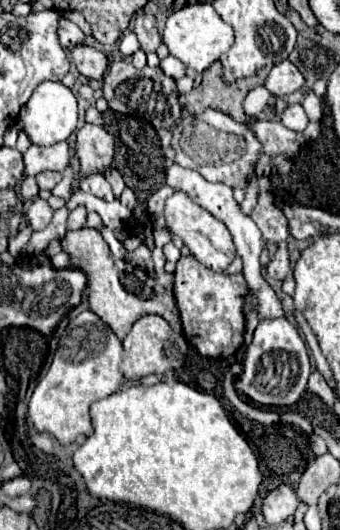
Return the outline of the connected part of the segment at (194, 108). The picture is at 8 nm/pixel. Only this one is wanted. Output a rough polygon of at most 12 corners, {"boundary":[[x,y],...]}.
{"boundary":[[216,60],[202,72],[200,86],[186,94],[186,110],[206,108],[246,122],[242,102],[262,84],[260,74],[222,80]]}

